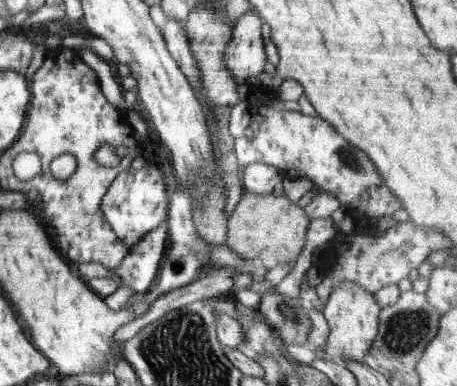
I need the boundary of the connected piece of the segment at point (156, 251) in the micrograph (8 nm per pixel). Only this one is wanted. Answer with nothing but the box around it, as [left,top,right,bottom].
[112,223,168,293]

